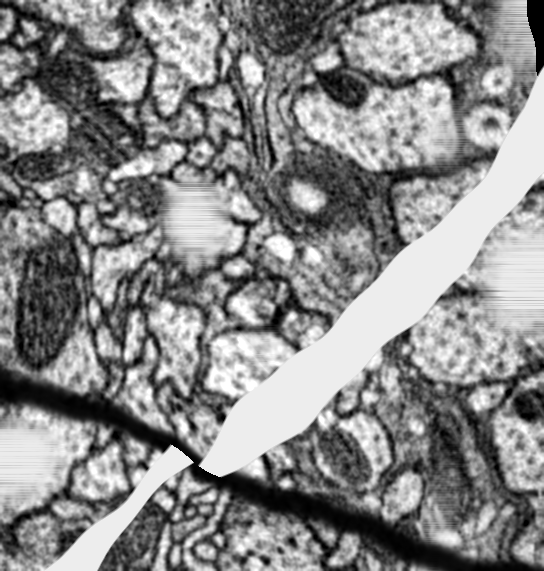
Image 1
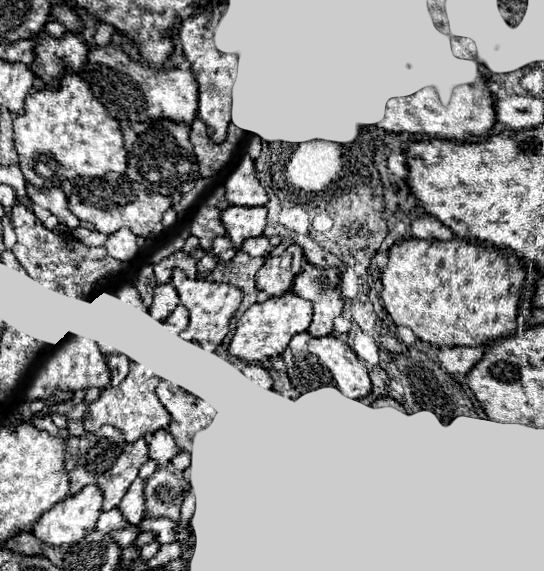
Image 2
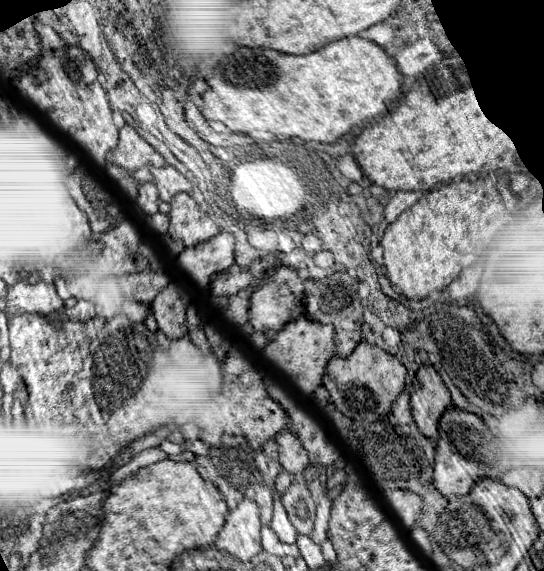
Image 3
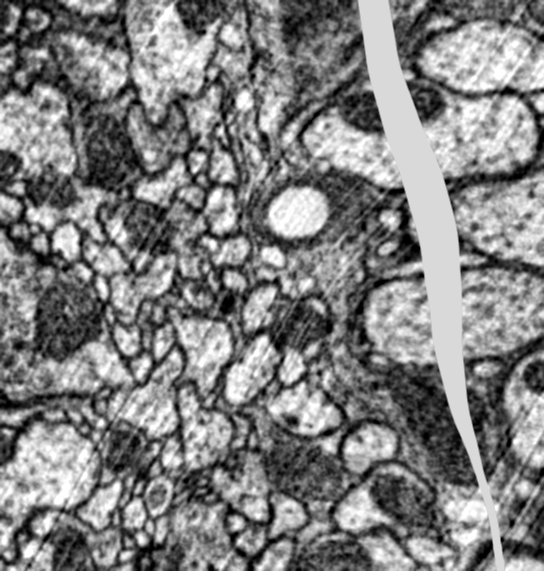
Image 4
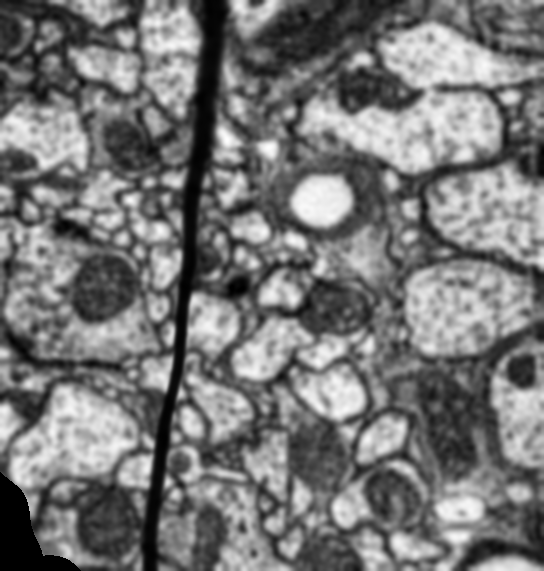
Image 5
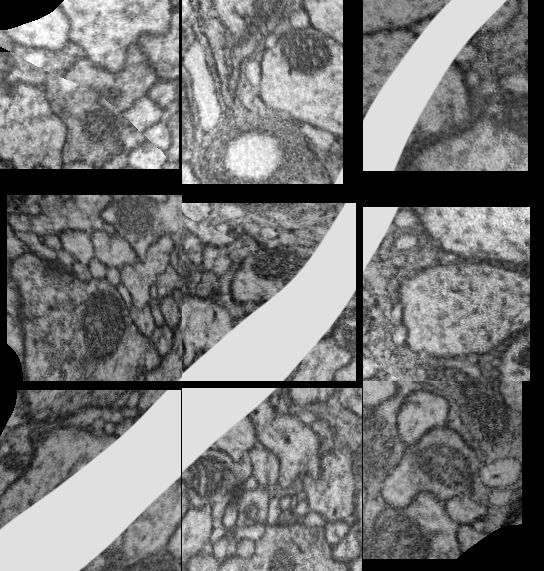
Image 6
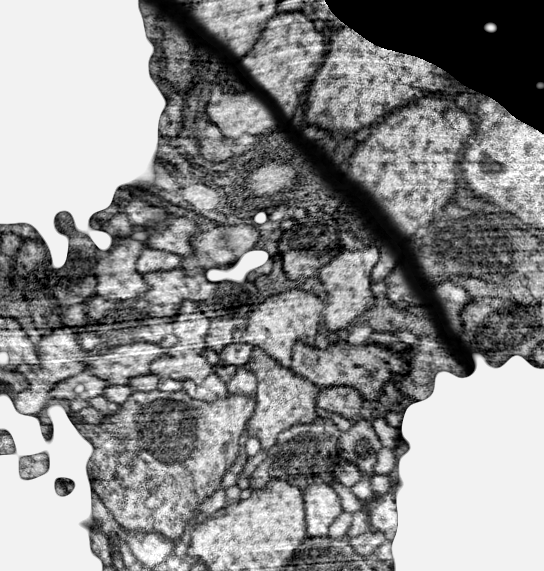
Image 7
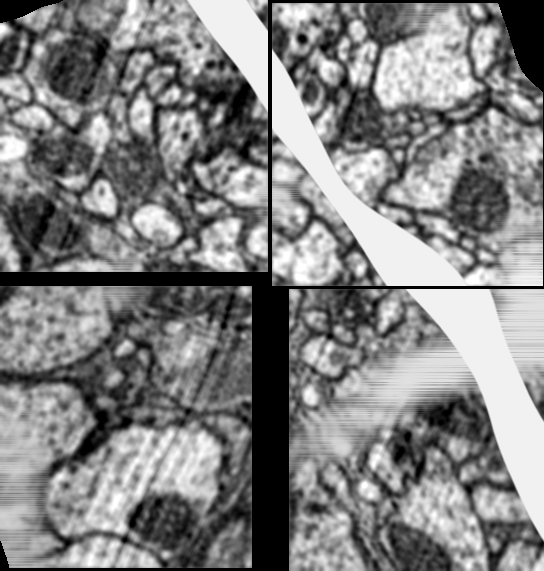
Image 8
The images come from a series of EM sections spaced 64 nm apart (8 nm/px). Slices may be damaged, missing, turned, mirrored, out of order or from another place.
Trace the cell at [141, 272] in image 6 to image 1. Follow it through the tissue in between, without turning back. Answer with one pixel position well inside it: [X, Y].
[109, 266]

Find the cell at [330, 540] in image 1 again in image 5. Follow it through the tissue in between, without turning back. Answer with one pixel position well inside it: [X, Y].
[275, 525]

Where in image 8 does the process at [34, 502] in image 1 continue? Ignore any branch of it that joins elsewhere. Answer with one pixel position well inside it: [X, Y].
[433, 70]

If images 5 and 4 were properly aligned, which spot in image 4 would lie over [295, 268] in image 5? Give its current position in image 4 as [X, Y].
[270, 281]

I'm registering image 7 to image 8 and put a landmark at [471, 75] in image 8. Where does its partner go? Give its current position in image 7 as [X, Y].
[200, 559]

